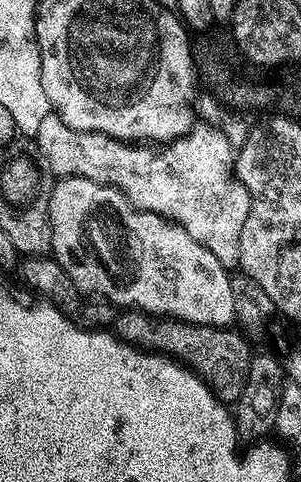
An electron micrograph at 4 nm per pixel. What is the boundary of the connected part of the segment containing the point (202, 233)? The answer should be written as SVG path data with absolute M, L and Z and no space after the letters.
M50 113L43 117L35 136L35 151L54 176L70 179L83 177L87 181L102 183L114 187L128 197L129 202L139 211L150 211L170 219L189 231L199 245L203 245L220 261L226 269L237 267L239 257L239 237L243 233L243 221L247 221L249 212L249 194L239 180L235 170L235 151L229 148L228 134L225 131L202 130L198 126L184 138L174 139L168 145L162 146L162 151L152 151L149 145L134 145L132 142L122 142L110 135L94 131L76 131L66 125L59 116Z

